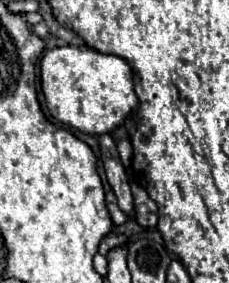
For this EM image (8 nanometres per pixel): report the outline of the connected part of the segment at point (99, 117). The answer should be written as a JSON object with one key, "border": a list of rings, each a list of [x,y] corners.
{"border":[[[60,46],[48,50],[40,62],[40,86],[50,114],[80,132],[106,134],[136,108],[132,68],[120,56],[100,54],[88,46]]]}

